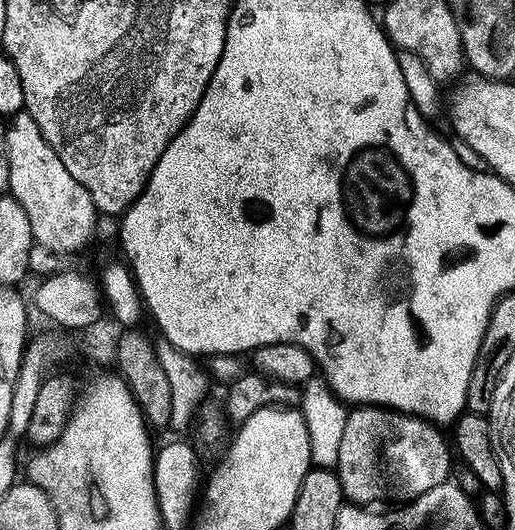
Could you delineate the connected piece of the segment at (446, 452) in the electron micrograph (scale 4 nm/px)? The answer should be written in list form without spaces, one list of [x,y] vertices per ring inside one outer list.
[[[358,405],[347,414],[344,421],[344,437],[340,441],[340,457],[336,468],[340,477],[343,496],[354,505],[382,505],[385,499],[409,501],[419,499],[428,489],[447,482],[450,475],[452,447],[433,423],[419,419],[417,415],[405,415],[402,411],[391,411],[389,407]]]

